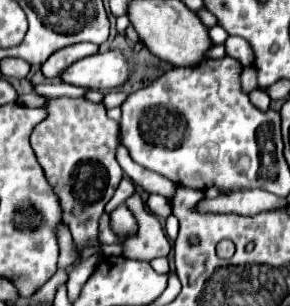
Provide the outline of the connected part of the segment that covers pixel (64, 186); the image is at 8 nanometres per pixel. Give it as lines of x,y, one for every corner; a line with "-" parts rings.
51,98
47,110
47,120
37,124
31,134
31,146
55,194
61,198
65,224
73,234
77,256
81,256
87,242
97,242
99,218
123,176
115,158
119,124
107,118
103,104
93,104
85,98

